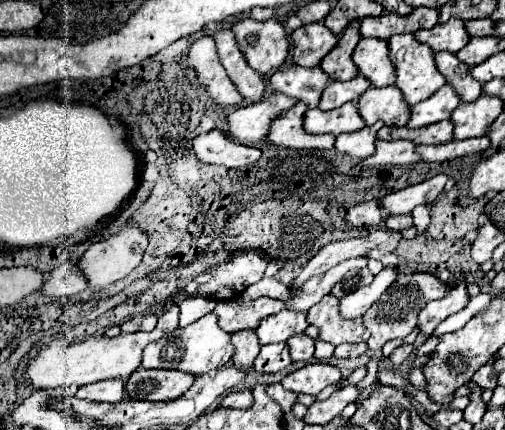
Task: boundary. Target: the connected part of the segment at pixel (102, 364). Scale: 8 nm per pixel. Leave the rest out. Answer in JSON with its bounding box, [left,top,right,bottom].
[24,305,180,389]

